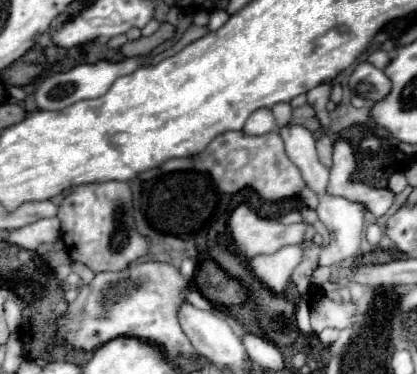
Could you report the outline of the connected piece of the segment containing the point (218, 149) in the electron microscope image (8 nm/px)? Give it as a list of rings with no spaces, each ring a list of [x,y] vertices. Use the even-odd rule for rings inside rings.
[[[225,132],[215,138],[205,152],[197,156],[197,170],[205,170],[213,176],[217,188],[227,194],[239,192],[239,188],[253,188],[263,200],[275,202],[289,196],[299,196],[305,182],[297,166],[287,158],[283,150],[283,140],[277,132],[265,136],[245,136],[243,132]]]

